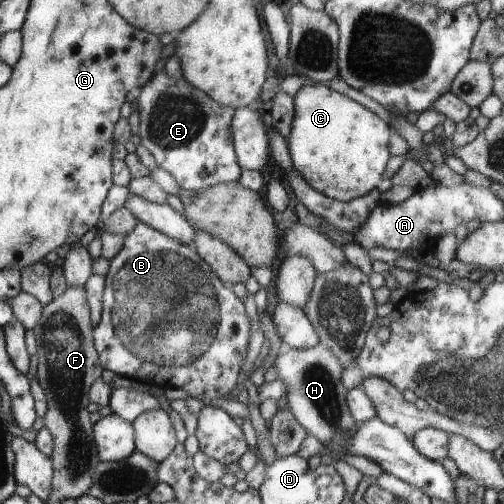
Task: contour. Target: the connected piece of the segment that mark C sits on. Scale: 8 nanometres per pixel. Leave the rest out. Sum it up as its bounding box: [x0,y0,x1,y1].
[286,82,390,201]

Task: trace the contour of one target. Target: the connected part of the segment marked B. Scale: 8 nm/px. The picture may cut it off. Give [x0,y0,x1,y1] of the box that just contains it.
[93,222,252,464]

